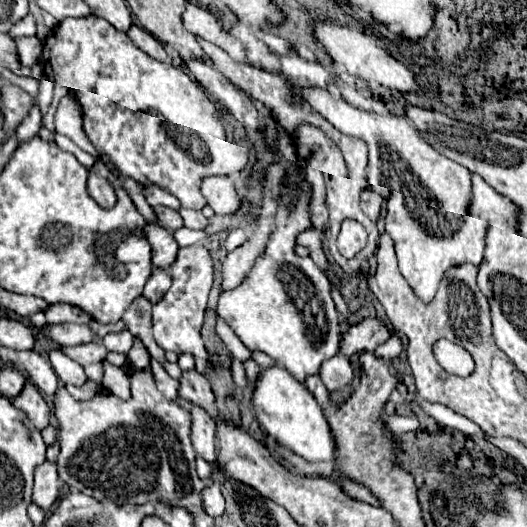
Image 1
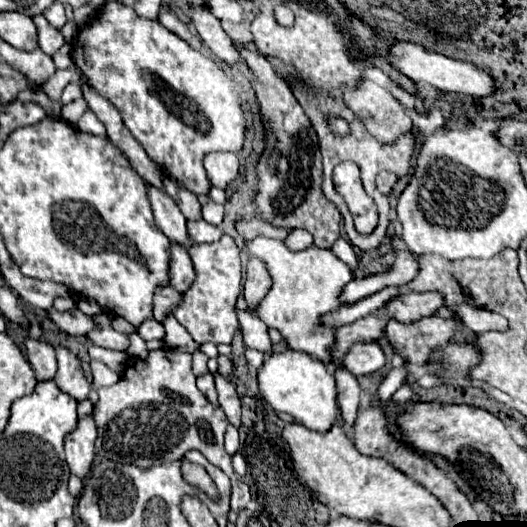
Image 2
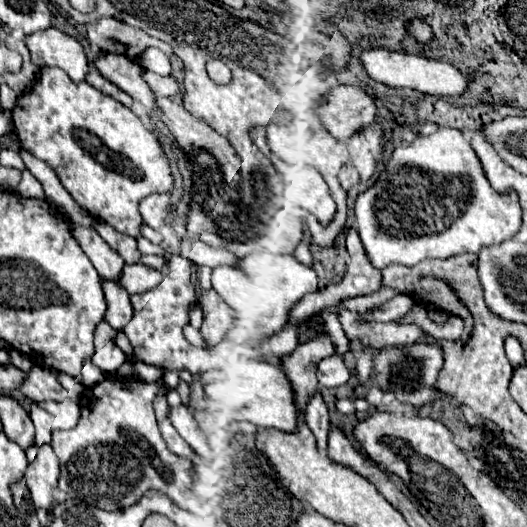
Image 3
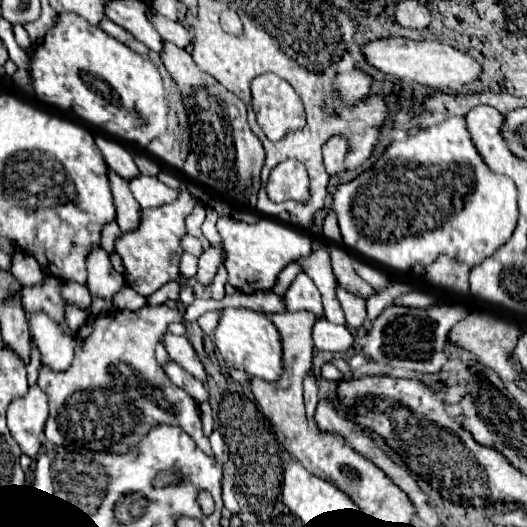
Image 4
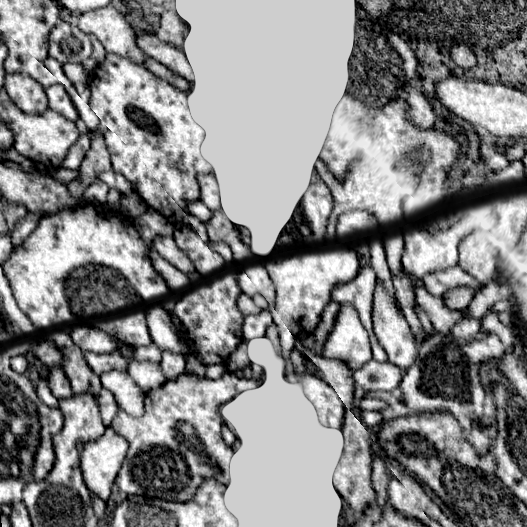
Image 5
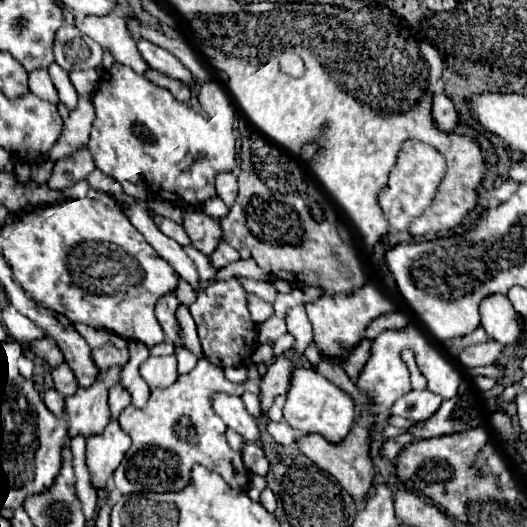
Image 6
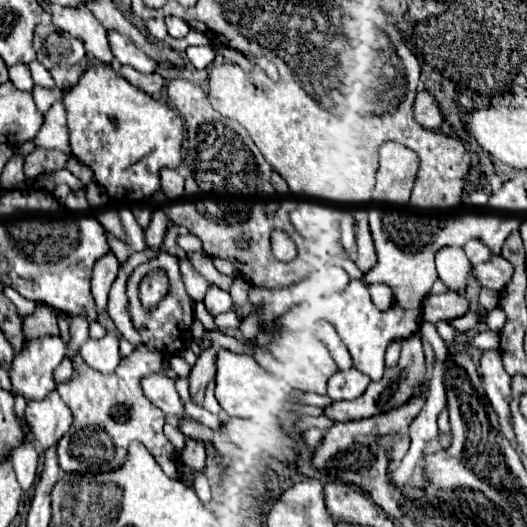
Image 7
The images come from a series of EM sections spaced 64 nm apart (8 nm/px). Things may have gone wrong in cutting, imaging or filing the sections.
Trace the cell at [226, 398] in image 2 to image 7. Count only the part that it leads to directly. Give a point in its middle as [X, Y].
[162, 391]

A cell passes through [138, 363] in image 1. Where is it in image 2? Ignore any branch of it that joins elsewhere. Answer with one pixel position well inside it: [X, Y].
[178, 338]

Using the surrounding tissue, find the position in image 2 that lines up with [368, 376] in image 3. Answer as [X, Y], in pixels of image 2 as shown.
[410, 362]

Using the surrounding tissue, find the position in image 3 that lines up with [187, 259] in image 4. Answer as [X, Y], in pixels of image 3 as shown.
[187, 325]

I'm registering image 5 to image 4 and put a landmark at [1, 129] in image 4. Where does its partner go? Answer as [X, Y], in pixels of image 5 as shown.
[62, 245]

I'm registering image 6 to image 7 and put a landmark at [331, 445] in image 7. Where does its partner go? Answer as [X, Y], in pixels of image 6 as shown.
[399, 462]

